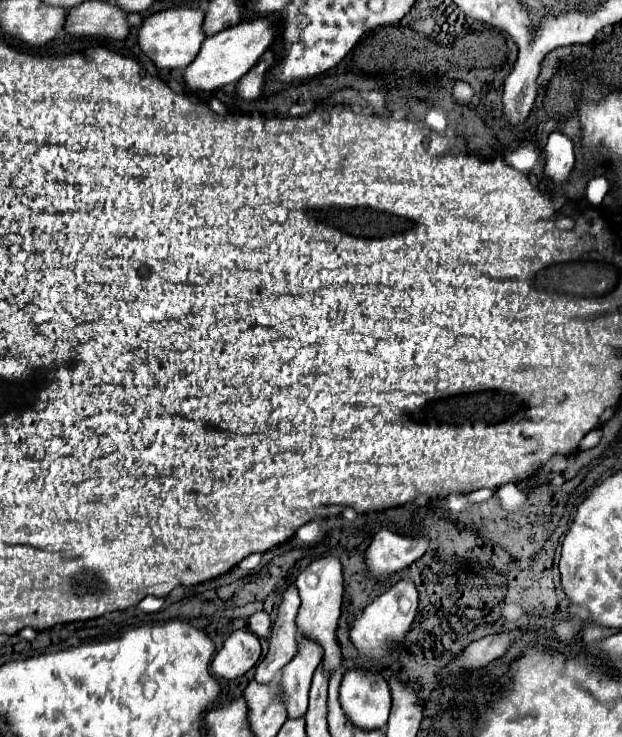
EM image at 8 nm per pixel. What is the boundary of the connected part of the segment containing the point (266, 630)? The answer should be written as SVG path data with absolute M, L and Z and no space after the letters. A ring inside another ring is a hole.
M259 611L249 617L249 627L255 635L259 635L261 639L267 639L271 633L271 617L265 611Z

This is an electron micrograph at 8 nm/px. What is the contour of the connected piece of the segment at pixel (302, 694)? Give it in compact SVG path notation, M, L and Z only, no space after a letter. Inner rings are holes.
M299 635L297 655L281 671L281 693L289 717L303 717L309 703L311 677L323 659L323 647L313 639Z

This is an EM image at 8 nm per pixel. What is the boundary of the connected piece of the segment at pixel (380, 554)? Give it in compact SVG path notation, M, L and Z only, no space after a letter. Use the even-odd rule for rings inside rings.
M381 529L375 533L367 553L365 553L365 563L367 571L375 579L389 577L395 571L401 571L409 567L415 559L419 559L429 545L427 535L419 537L409 537L395 533L391 529Z

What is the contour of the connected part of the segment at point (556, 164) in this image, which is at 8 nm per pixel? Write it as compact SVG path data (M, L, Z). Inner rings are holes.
M553 131L547 139L547 145L545 145L545 169L543 169L543 173L555 185L561 185L567 181L567 177L573 169L573 163L575 163L573 141L567 135Z

